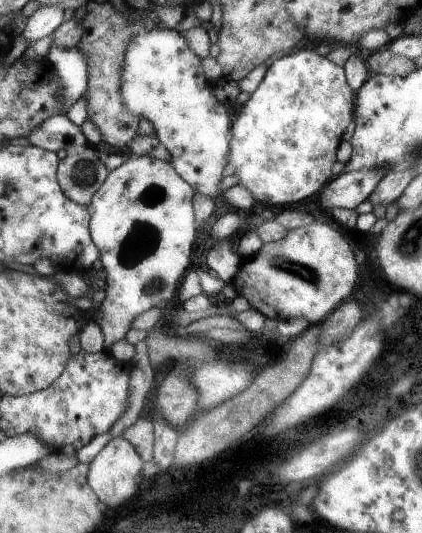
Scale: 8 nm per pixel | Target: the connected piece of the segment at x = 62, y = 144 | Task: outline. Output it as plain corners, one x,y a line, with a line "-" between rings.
64,113
38,123
38,126
26,135
26,139
30,146
41,148
42,151
54,151
54,154
60,149
67,154
79,153
88,145
81,127
71,123

